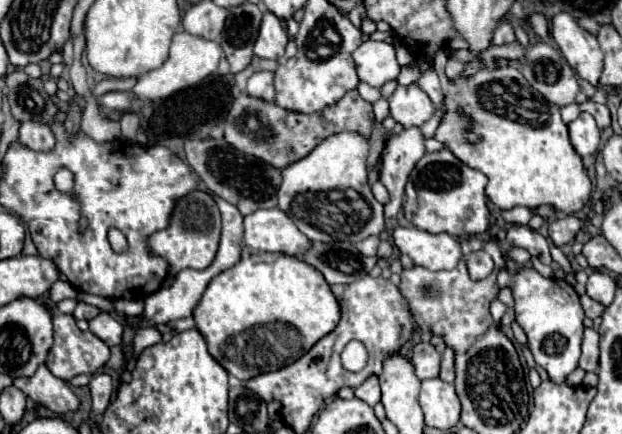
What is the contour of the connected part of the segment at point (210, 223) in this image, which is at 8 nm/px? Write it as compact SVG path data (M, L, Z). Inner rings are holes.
M193 190L191 194L183 196L171 216L169 228L155 232L149 238L149 250L157 256L163 256L171 264L171 272L177 274L183 268L193 268L193 270L203 270L207 268L219 248L219 236L221 236L221 216L219 208L215 206L213 198L209 192L203 190ZM185 224L195 224L195 226L185 226Z

